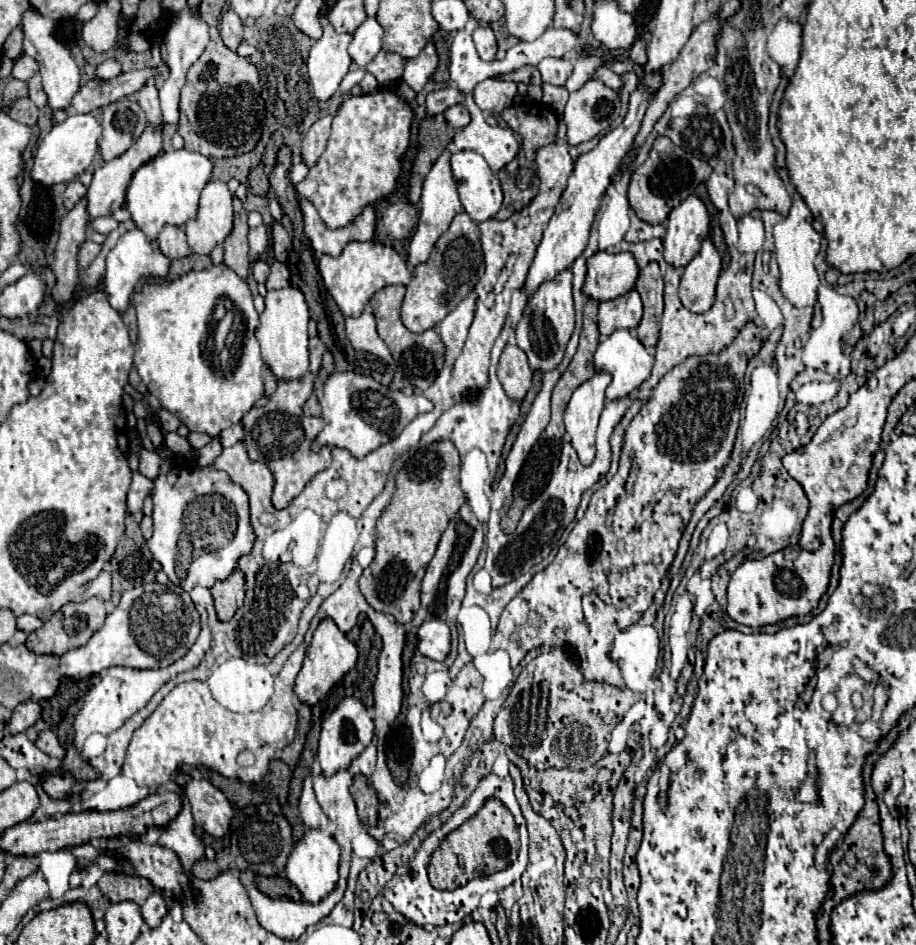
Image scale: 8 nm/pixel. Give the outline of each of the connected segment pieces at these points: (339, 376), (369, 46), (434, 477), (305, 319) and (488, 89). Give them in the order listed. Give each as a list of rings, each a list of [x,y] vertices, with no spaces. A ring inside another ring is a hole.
[[[334,372],[324,384],[324,398],[320,400],[324,428],[312,442],[312,450],[317,452],[322,446],[338,446],[352,452],[356,458],[366,456],[378,446],[394,440],[404,426],[418,414],[430,412],[432,402],[424,396],[406,396],[400,390],[390,390],[380,386],[372,376],[358,372]]]
[[[366,18],[360,28],[352,34],[350,42],[350,56],[360,66],[366,68],[368,62],[374,60],[374,56],[382,50],[382,26],[376,18]]]
[[[450,440],[418,448],[396,474],[396,490],[376,524],[376,558],[360,576],[366,602],[408,624],[420,608],[420,584],[450,518],[466,502],[460,488],[460,456]]]
[[[288,286],[288,288],[280,288],[280,290],[268,290],[268,294],[264,296],[264,302],[266,302],[266,308],[260,314],[260,326],[256,328],[256,340],[260,342],[264,366],[268,366],[270,372],[278,380],[300,380],[300,376],[304,376],[304,372],[308,372],[308,322],[310,322],[310,310],[308,310],[306,298],[300,292],[300,288]]]
[[[488,78],[474,88],[474,100],[478,108],[490,110],[494,114],[500,114],[504,108],[508,108],[512,104],[514,94],[516,94],[516,84],[498,78]]]

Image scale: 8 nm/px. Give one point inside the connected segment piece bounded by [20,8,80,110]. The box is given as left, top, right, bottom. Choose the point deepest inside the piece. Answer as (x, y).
(61, 78)

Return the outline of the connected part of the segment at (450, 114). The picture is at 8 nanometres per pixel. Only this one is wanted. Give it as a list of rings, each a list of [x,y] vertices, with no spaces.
[[[454,104],[452,108],[448,108],[448,110],[444,112],[444,118],[446,118],[446,122],[448,122],[452,128],[456,128],[456,130],[468,126],[468,122],[470,122],[470,114],[468,114],[468,110],[466,110],[462,104]]]

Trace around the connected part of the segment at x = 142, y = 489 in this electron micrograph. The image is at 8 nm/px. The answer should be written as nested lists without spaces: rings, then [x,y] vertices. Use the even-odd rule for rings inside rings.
[[[130,460],[130,470],[132,470],[132,484],[128,490],[128,512],[134,514],[134,512],[142,510],[142,502],[152,490],[152,480],[148,480],[146,476],[142,476],[138,472],[136,460]]]

